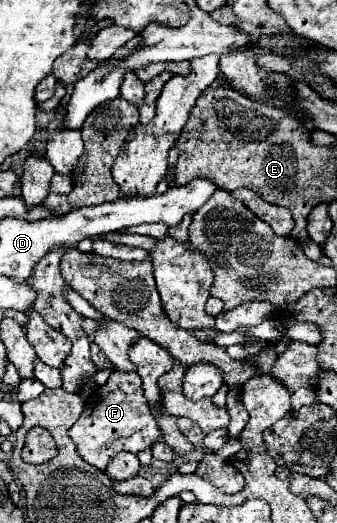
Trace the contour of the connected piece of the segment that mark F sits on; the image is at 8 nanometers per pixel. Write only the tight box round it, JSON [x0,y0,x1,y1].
[69,370,163,470]

